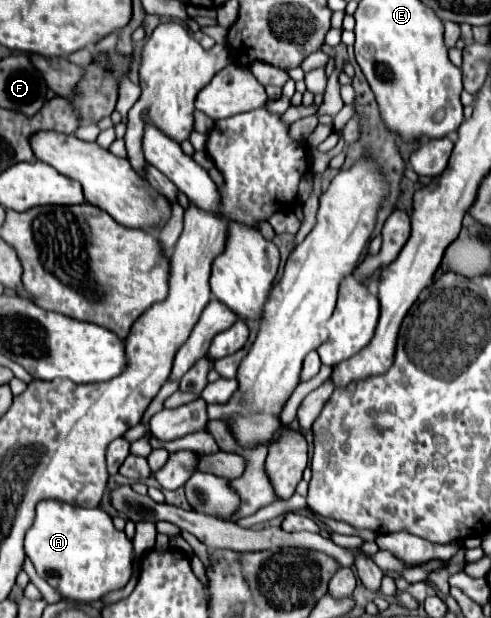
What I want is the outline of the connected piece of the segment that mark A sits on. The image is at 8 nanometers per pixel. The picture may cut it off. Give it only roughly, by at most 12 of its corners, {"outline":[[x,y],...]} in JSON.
{"outline":[[42,500],[24,550],[76,602],[132,574],[132,540],[100,508]]}

